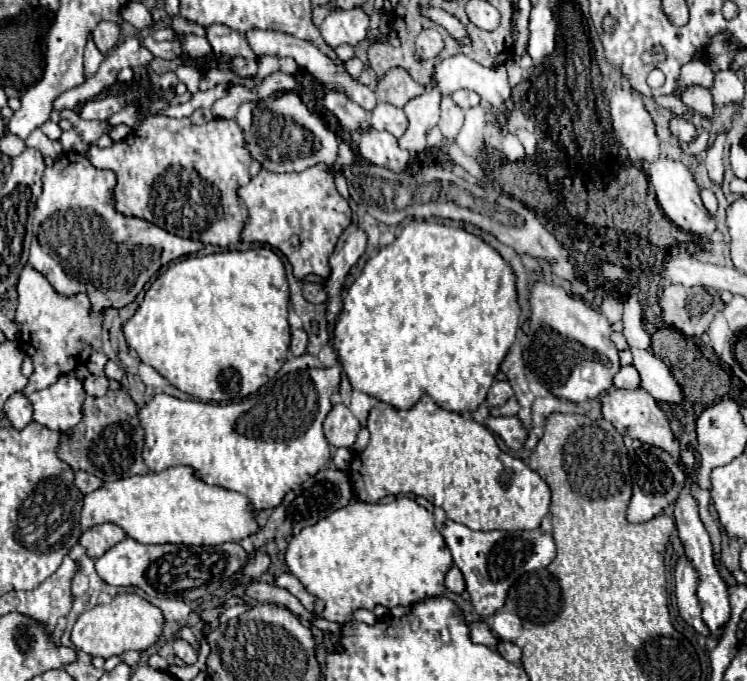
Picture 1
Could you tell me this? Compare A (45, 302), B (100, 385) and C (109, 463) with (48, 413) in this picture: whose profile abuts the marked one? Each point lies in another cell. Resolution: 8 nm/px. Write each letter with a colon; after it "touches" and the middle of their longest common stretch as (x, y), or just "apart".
A: touches (50, 385)
B: touches (83, 388)
C: touches (79, 420)

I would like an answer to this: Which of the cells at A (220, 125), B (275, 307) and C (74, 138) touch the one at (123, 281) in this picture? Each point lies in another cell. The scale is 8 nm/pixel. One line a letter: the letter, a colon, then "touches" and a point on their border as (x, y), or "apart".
A: touches (135, 216)
B: touches (186, 256)
C: touches (75, 151)

